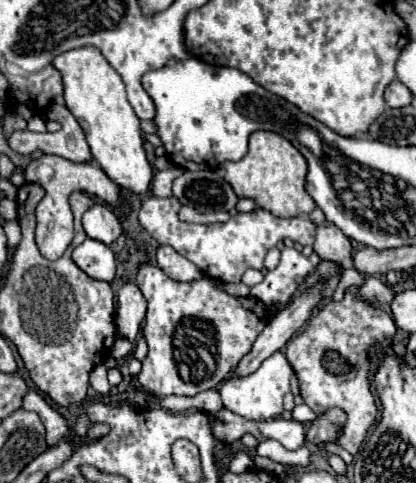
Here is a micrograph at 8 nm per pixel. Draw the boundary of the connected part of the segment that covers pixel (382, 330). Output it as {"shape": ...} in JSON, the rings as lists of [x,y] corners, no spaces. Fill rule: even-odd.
{"shape":[[[346,292],[344,300],[328,302],[316,316],[312,316],[308,326],[304,328],[304,332],[294,336],[286,346],[286,358],[292,364],[298,380],[300,380],[300,394],[302,394],[304,402],[312,410],[326,410],[326,408],[338,406],[348,414],[348,422],[346,422],[342,440],[338,444],[354,456],[358,454],[358,450],[378,414],[374,394],[370,390],[370,382],[366,376],[368,374],[366,350],[372,344],[376,344],[378,340],[392,338],[394,332],[396,332],[396,324],[384,310],[380,310],[374,304],[360,302],[352,296],[352,292]],[[330,350],[338,352],[352,366],[346,374],[330,374],[324,368],[322,358]]]}

